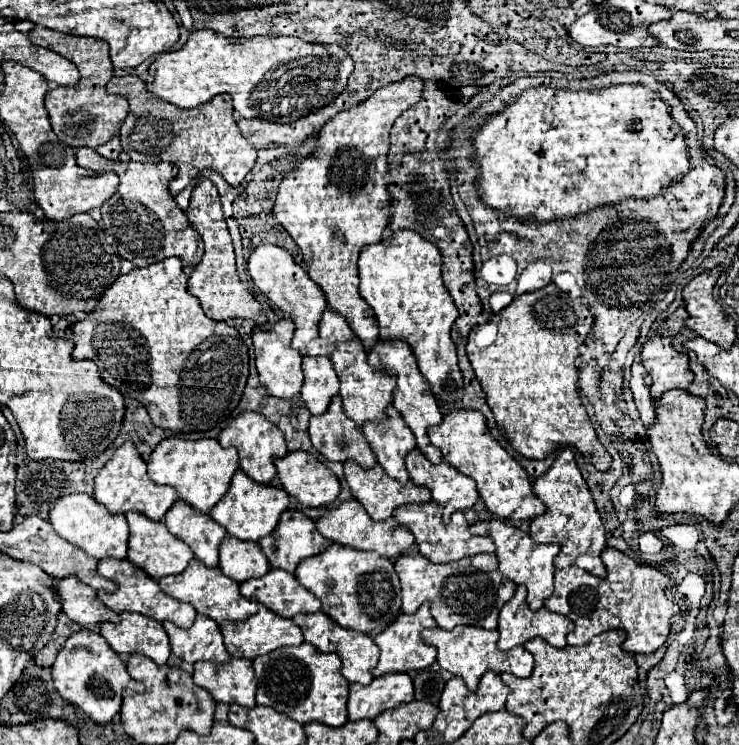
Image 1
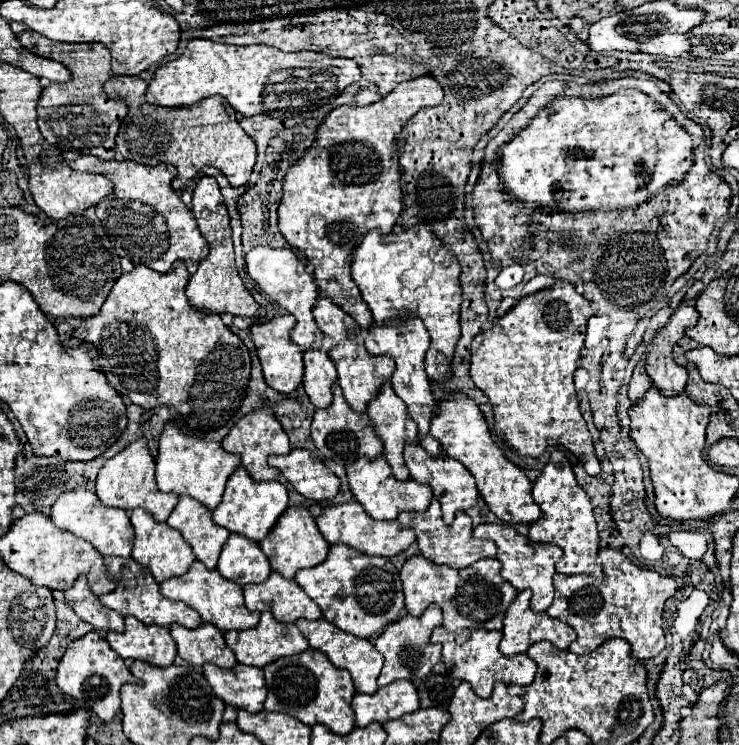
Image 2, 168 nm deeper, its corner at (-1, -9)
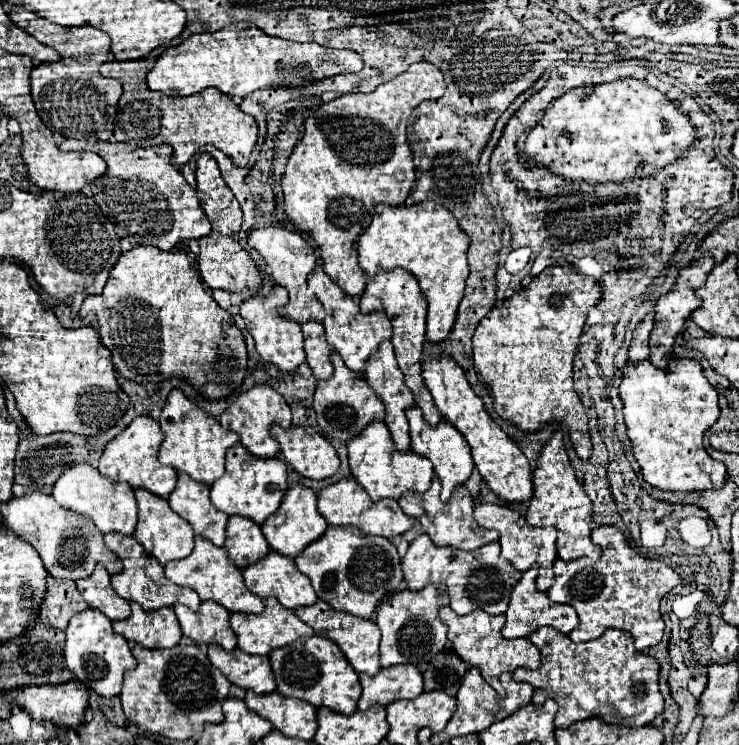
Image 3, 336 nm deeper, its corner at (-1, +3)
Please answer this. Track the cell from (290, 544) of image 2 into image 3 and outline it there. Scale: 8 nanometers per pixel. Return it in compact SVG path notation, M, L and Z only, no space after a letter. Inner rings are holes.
M293 484L287 488L277 512L273 512L273 516L269 516L269 520L265 520L265 524L261 524L261 528L263 528L263 534L269 542L269 546L275 552L289 556L289 558L297 558L313 540L323 536L323 532L327 530L327 520L317 510L315 492L303 484Z

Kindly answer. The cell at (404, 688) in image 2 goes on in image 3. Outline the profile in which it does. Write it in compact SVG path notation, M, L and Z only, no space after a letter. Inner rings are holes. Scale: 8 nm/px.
M399 664L393 668L381 668L375 676L359 674L363 694L359 710L367 710L373 704L391 704L403 698L415 698L423 692L423 674L413 664Z

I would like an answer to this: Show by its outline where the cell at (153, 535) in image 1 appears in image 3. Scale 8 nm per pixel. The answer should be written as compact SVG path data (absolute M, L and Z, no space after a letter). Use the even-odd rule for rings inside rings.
M135 490L135 498L139 504L139 522L135 528L135 538L139 540L139 544L161 564L189 556L193 550L193 536L195 536L191 524L183 520L179 514L175 514L167 504L167 500L161 496L153 496L151 492L145 490Z

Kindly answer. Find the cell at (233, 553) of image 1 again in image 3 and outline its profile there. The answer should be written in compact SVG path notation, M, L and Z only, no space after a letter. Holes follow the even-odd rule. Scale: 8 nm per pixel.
M231 516L227 522L225 550L239 568L247 568L269 554L269 544L259 524L253 524L253 520L245 520L243 516Z

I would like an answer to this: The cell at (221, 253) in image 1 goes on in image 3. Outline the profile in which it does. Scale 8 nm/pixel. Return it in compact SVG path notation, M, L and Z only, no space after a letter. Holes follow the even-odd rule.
M201 154L197 160L197 196L201 202L201 208L205 210L209 222L211 222L211 234L205 236L205 240L199 240L201 252L199 252L199 274L201 280L211 288L221 288L227 292L241 292L249 288L251 292L257 292L261 288L261 274L255 264L255 260L241 248L239 244L239 228L241 228L241 206L225 180L221 178L219 166L211 154Z

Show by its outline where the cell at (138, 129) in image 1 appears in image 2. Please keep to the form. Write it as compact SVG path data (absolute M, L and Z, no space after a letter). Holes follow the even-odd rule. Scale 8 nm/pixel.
M113 76L105 82L105 92L113 100L121 100L129 106L129 112L117 134L117 150L125 160L153 166L155 162L165 162L177 168L177 178L173 180L175 190L183 190L187 180L195 178L203 166L213 166L221 170L231 186L245 186L249 182L251 170L257 160L255 144L251 136L239 126L235 114L229 110L221 96L205 98L193 108L159 108L145 100L147 82L135 76Z

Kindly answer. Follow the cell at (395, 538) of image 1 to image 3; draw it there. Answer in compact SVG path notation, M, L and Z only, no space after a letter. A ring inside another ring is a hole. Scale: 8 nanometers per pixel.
M343 478L335 484L325 486L317 496L317 508L323 514L323 518L333 526L357 526L365 534L395 538L415 524L415 518L409 518L393 498L383 498L379 502L373 502L365 488L355 478Z

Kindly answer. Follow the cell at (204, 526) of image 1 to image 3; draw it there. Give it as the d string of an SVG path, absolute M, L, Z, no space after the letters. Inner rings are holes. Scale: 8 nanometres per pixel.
M179 472L177 486L169 494L169 506L193 526L195 534L209 538L215 546L223 546L229 516L211 504L207 484L197 484L185 472Z

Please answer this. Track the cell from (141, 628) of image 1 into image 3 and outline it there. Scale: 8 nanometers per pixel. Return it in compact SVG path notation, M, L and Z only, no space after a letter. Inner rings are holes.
M137 602L131 604L131 616L127 620L113 622L113 630L129 642L147 648L173 648L181 640L181 628L173 608L143 610Z

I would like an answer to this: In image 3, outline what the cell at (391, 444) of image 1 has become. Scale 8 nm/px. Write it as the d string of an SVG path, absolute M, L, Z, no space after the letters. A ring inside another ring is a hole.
M383 340L383 344L379 346L379 350L369 356L369 362L367 362L367 368L365 368L365 378L367 378L367 382L375 388L375 392L379 394L379 398L383 400L383 404L385 404L385 408L387 408L385 424L387 424L391 436L393 436L393 442L397 444L397 448L399 448L401 452L409 450L411 440L409 440L409 424L407 424L407 418L405 418L405 410L407 410L415 400L413 400L413 394L409 392L409 388L405 386L405 378L403 378L403 372L399 370L399 366L397 366L391 340Z

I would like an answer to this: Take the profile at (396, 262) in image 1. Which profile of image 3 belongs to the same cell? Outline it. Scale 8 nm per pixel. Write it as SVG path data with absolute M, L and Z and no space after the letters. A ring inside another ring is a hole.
M429 200L413 206L377 204L371 226L359 238L359 264L369 278L393 268L413 272L429 302L427 338L441 342L453 328L457 306L465 292L465 280L469 276L467 248L469 236L461 230L457 218L439 202Z

